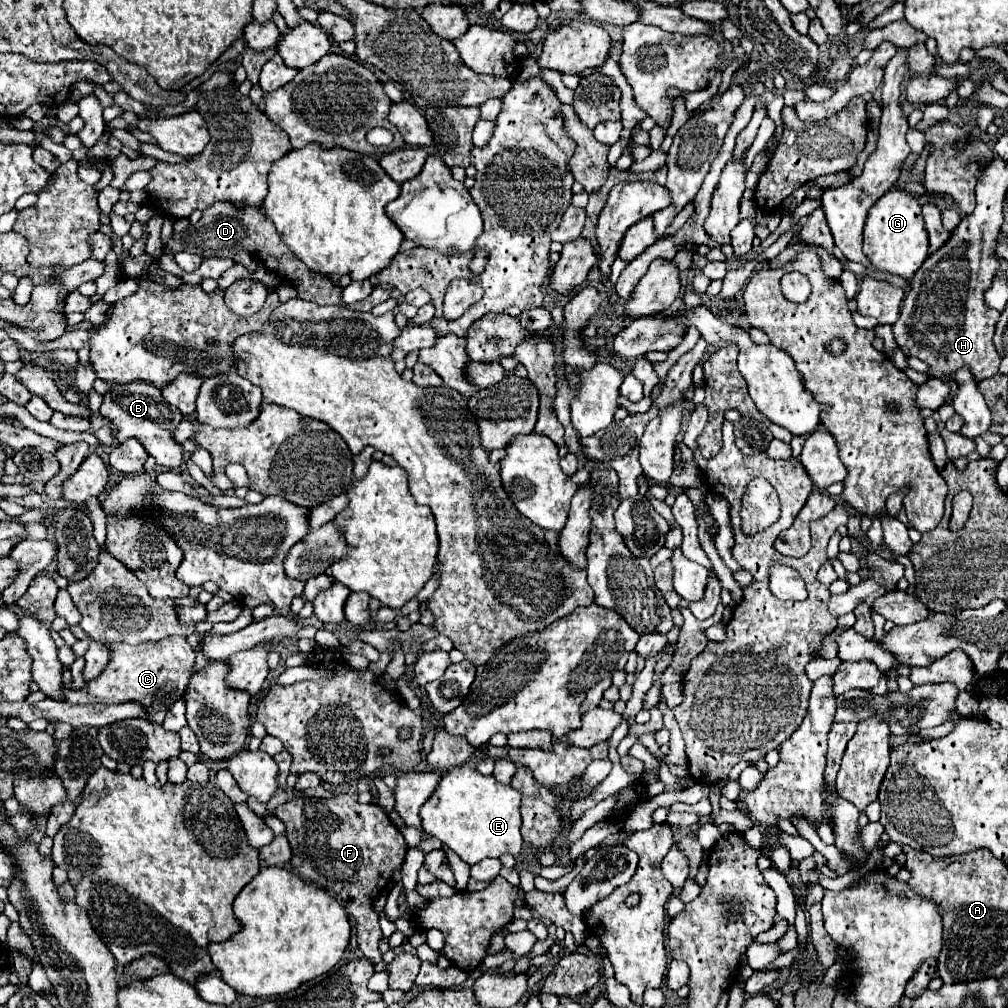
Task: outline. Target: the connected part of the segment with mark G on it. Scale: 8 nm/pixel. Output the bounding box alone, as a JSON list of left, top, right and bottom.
[863,190,929,280]

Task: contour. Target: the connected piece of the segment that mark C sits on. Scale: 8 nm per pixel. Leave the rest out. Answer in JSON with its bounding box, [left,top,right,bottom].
[71,638,195,726]

